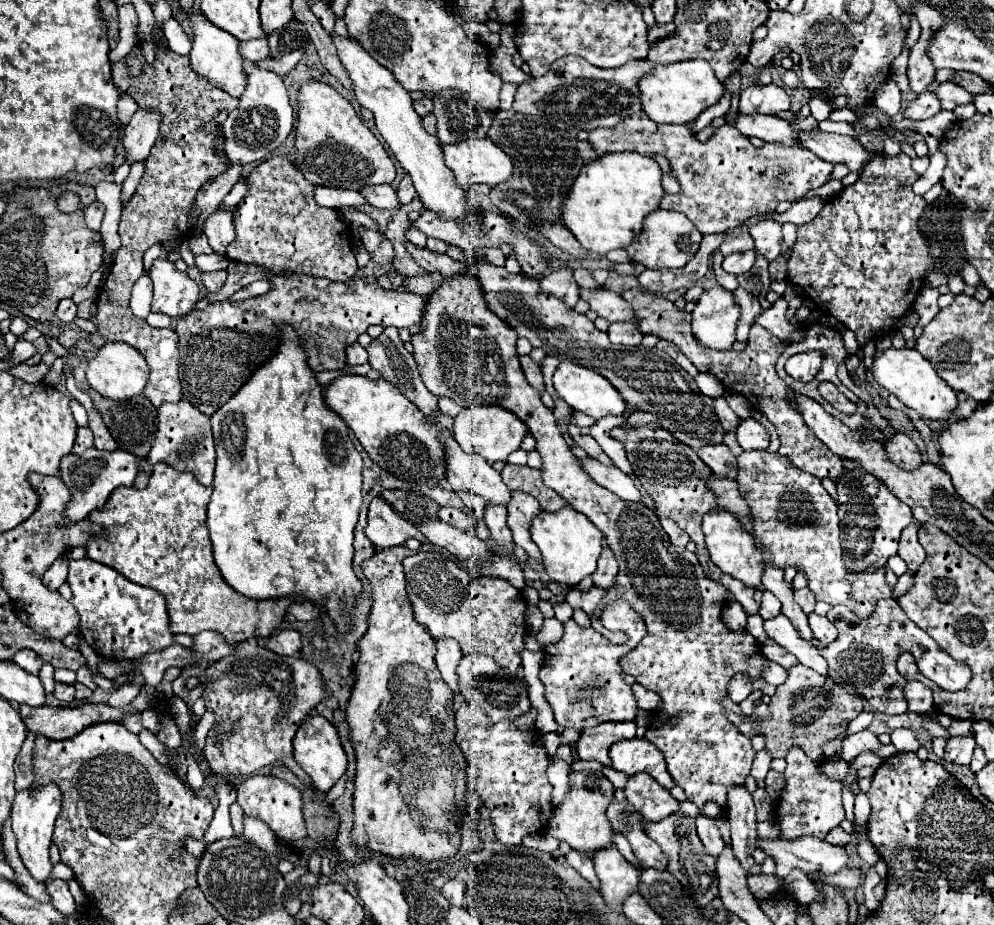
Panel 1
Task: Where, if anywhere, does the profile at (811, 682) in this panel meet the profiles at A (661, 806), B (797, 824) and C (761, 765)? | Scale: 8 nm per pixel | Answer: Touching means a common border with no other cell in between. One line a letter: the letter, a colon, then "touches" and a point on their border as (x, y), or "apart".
A: apart
B: touches (805, 753)
C: touches (768, 753)

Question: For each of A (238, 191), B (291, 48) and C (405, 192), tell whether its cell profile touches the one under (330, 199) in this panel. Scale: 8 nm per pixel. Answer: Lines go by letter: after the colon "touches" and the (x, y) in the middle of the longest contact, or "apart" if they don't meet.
A: apart
B: apart
C: apart

